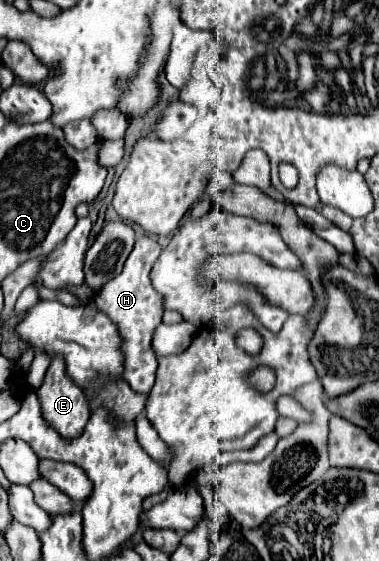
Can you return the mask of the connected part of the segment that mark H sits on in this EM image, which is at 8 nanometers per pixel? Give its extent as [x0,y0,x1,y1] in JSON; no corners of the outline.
[94,236,162,394]

